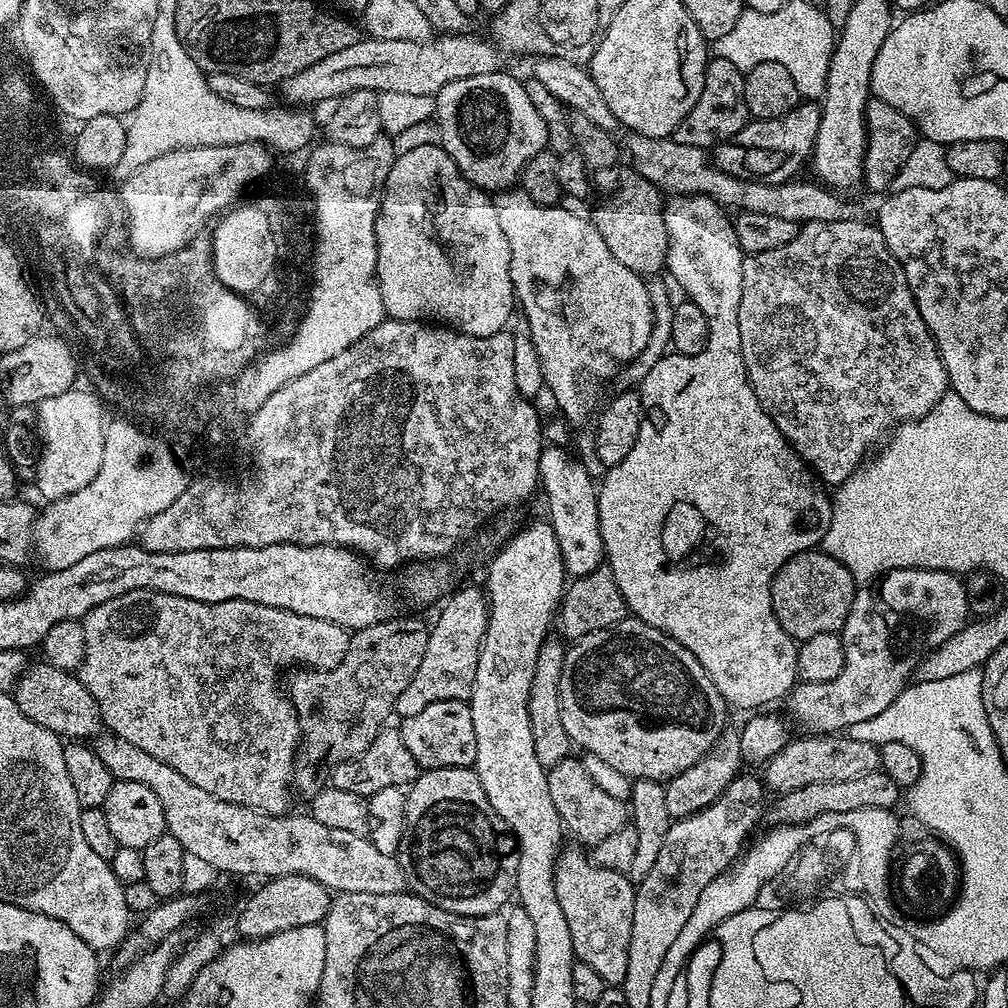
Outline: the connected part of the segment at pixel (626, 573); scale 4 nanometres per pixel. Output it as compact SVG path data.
M672 196L664 205L664 221L666 222L666 234L668 235L668 249L666 250L666 272L672 275L674 279L680 283L680 288L685 292L687 299L694 306L698 306L698 310L702 310L708 319L708 345L706 350L702 350L702 354L694 354L693 356L681 356L679 354L666 354L654 366L650 366L650 370L644 375L644 379L639 381L638 391L640 393L640 401L644 407L644 417L642 418L642 426L638 430L638 439L634 442L630 454L626 454L626 458L622 458L622 462L618 462L612 468L607 469L603 474L604 481L599 481L597 491L597 508L598 522L600 523L601 538L604 543L604 557L606 567L614 574L614 582L618 582L618 590L622 594L622 598L626 602L629 613L635 619L646 622L650 626L654 626L658 630L662 630L670 638L674 638L674 642L681 644L686 650L690 650L690 654L694 654L694 658L698 658L698 662L708 672L708 677L714 682L714 686L718 690L718 694L722 694L725 705L736 708L756 708L752 710L764 710L775 700L783 701L788 693L796 687L798 677L796 674L796 650L797 641L790 638L790 634L786 634L786 630L782 630L782 626L778 622L778 618L774 614L774 606L772 605L772 579L778 574L778 570L782 565L803 552L813 551L823 541L826 530L830 526L830 518L832 517L832 502L829 493L826 491L825 485L821 483L815 472L804 463L803 458L795 452L788 443L788 439L778 430L778 426L774 426L774 422L766 414L766 410L762 410L762 402L758 402L758 398L754 394L754 390L748 381L748 371L744 365L742 358L742 338L738 334L738 305L742 303L742 266L746 253L738 246L738 234L733 217L718 202L714 202L708 196Z

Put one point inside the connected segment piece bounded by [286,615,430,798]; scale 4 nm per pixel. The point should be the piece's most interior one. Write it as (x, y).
(340, 710)

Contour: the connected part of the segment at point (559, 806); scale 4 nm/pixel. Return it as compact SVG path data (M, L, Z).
M567 758L547 769L550 798L554 802L554 810L558 810L561 825L577 836L584 846L594 846L603 842L609 834L614 834L622 825L629 823L630 812L625 801L605 794L594 783L594 778L586 774L583 759Z

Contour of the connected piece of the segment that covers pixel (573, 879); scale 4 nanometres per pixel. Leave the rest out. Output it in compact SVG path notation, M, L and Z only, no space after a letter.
M565 847L560 855L556 857L556 869L554 870L554 890L558 893L558 903L562 905L562 914L566 918L566 926L570 926L570 938L572 939L572 954L579 963L591 966L595 972L602 978L602 982L606 986L623 985L626 978L626 962L630 958L630 930L634 926L634 898L636 897L636 889L633 881L629 879L623 872L615 872L609 868L598 866L595 859L591 855L588 856L583 847L576 848Z

